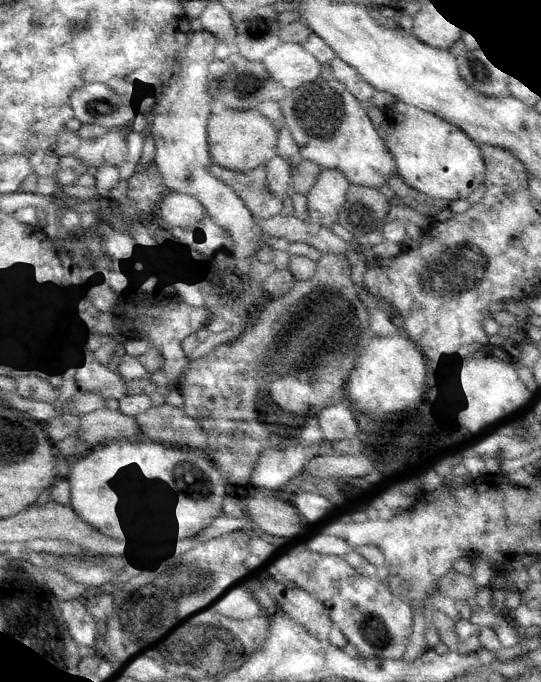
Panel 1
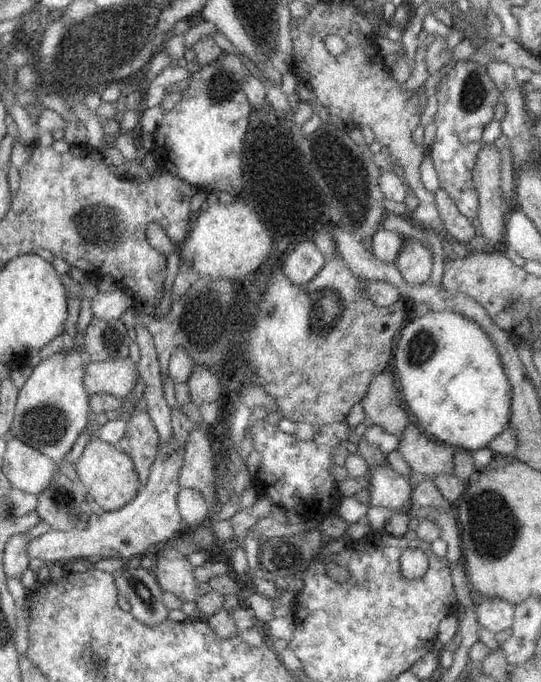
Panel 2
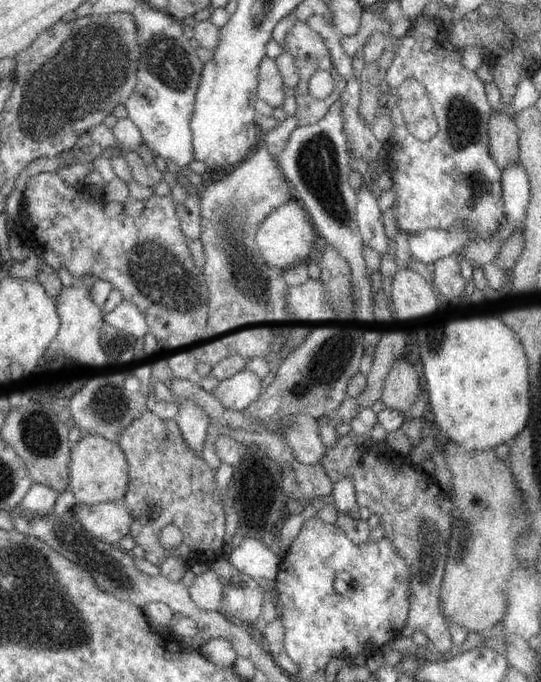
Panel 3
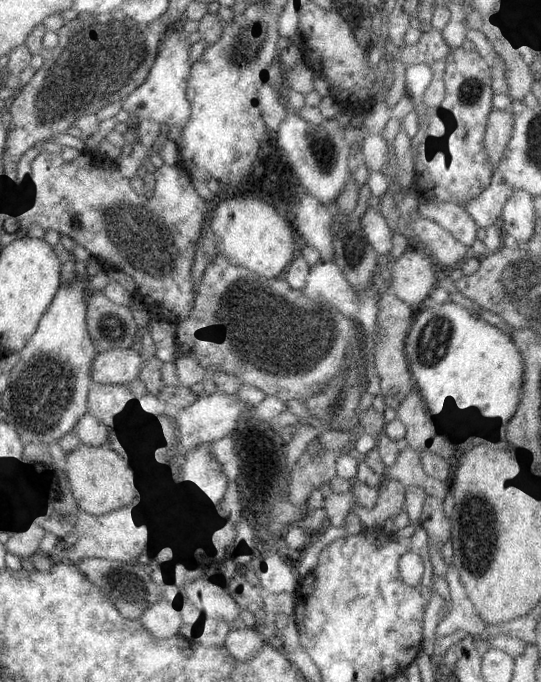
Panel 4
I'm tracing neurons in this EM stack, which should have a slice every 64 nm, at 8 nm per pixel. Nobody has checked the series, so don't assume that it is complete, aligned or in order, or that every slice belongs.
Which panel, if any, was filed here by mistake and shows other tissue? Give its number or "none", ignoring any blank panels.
none

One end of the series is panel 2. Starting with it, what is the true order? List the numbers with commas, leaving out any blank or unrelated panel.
2, 1, 4, 3

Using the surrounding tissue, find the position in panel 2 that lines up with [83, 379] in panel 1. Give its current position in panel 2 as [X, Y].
[391, 495]

